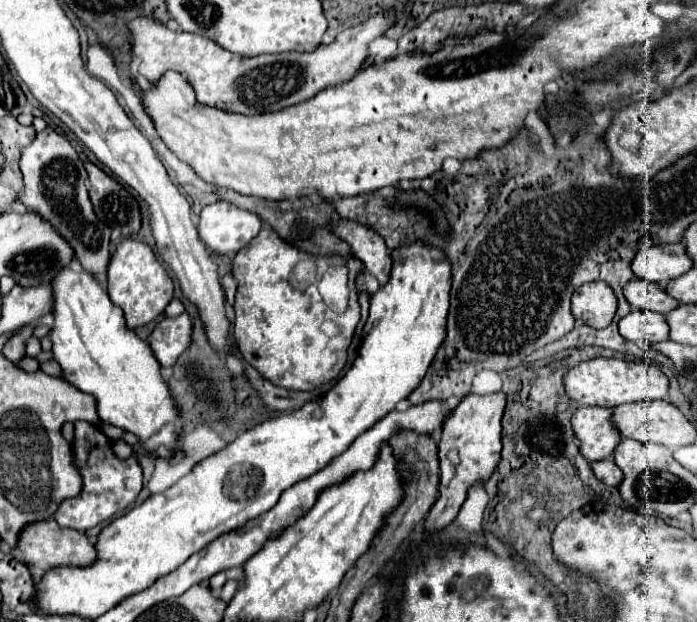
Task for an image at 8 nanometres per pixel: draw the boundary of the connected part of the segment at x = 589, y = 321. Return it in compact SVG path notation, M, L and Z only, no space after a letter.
M589 282L589 284L583 284L575 290L573 298L571 298L571 310L573 310L573 316L577 320L583 320L587 326L591 328L607 328L615 316L615 310L617 310L617 298L613 294L613 290L605 284L605 282Z

